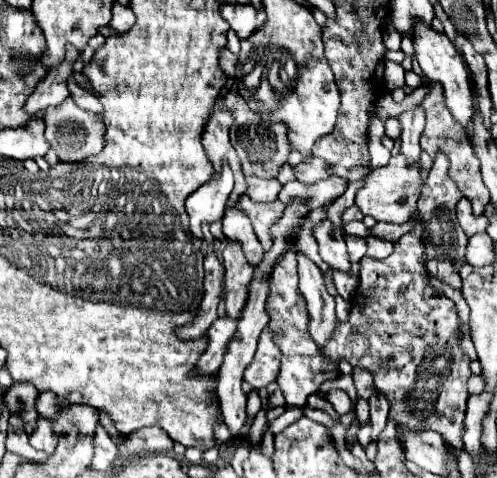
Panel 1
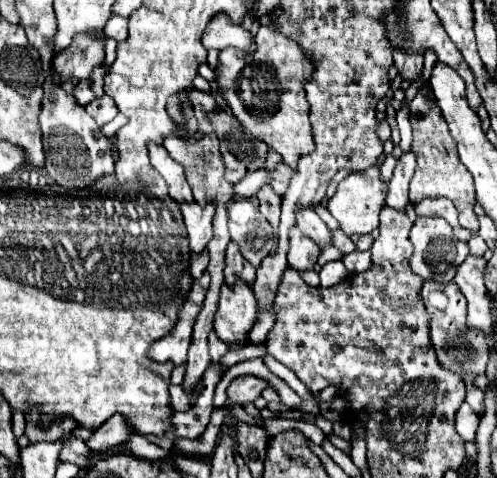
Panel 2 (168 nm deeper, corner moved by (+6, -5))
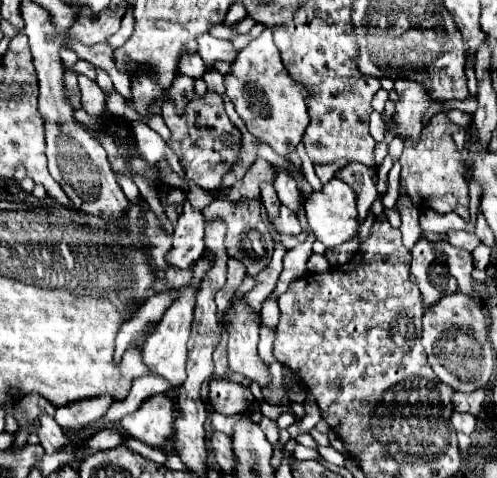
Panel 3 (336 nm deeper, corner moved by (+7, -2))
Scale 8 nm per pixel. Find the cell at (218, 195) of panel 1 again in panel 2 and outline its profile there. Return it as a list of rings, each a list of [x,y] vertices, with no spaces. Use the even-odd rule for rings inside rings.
[[[196,201],[192,203],[180,203],[184,223],[188,229],[188,239],[190,239],[190,249],[194,253],[200,253],[206,243],[212,239],[212,217],[214,217],[214,203],[198,205]]]

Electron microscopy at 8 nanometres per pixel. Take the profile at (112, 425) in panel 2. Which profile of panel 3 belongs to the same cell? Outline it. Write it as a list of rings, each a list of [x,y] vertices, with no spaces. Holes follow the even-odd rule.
[[[157,394],[143,402],[143,406],[137,412],[127,414],[121,420],[121,426],[123,430],[127,430],[127,434],[131,434],[137,440],[149,446],[161,446],[173,434],[173,420],[173,400],[165,394]]]

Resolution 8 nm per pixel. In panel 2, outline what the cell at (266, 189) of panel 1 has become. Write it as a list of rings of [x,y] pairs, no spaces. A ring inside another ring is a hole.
[[[264,185],[264,187],[256,193],[256,197],[258,197],[258,201],[260,201],[260,213],[262,213],[274,227],[278,227],[282,197],[272,189],[272,185]]]

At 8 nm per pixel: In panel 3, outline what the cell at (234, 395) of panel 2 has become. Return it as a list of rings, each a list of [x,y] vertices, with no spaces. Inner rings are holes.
[[[211,380],[209,386],[211,410],[225,416],[243,414],[255,400],[249,388],[243,388],[241,384],[235,384],[231,380]]]

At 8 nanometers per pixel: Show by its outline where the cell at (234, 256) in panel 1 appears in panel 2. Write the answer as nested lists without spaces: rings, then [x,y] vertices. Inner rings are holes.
[[[234,281],[234,287],[222,285],[218,311],[214,315],[214,331],[224,343],[248,343],[248,331],[256,319],[256,297],[248,283]]]

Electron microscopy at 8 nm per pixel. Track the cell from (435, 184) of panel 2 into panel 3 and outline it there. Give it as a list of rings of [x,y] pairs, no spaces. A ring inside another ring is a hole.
[[[445,114],[431,118],[429,126],[417,144],[407,142],[401,154],[401,194],[409,194],[413,204],[435,210],[439,214],[457,212],[461,218],[469,220],[469,186],[463,178],[463,168],[459,162],[461,148],[465,148],[467,130],[453,124]]]

